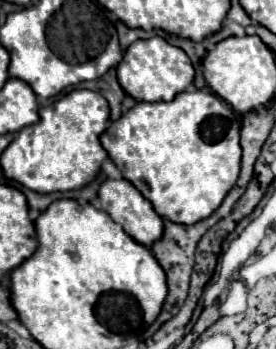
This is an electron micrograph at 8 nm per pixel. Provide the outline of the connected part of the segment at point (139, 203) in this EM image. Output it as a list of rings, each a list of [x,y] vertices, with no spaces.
[[[105,180],[99,188],[105,212],[139,244],[151,246],[163,234],[163,218],[129,180]]]

